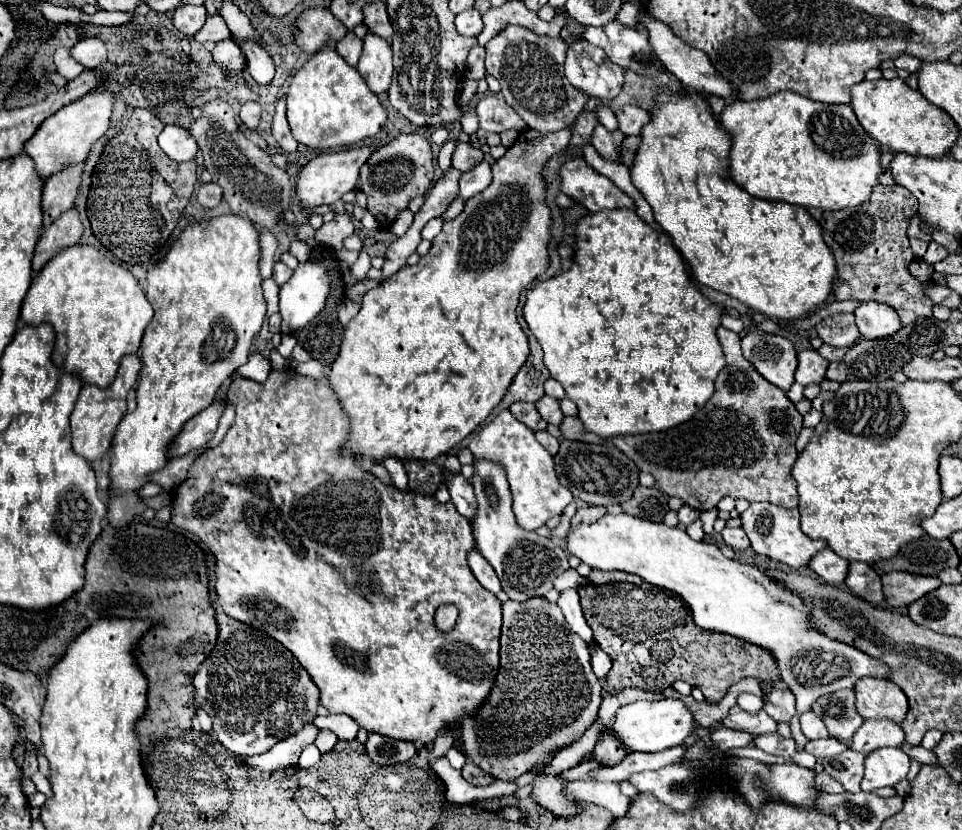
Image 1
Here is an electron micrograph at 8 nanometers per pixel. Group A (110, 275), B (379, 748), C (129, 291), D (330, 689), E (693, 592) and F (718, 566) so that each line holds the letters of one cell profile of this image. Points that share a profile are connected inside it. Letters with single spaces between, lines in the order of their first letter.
A C
B
D
E F

